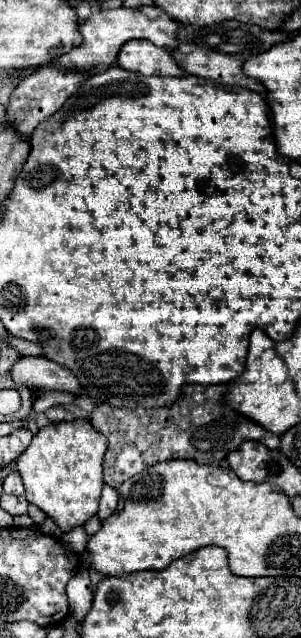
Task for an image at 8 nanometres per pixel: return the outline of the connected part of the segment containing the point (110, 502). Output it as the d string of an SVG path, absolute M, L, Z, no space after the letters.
M104 485L102 497L100 497L100 509L98 509L100 521L104 521L106 517L110 517L116 511L116 505L118 505L118 493L116 493L116 489L110 489L110 485Z

